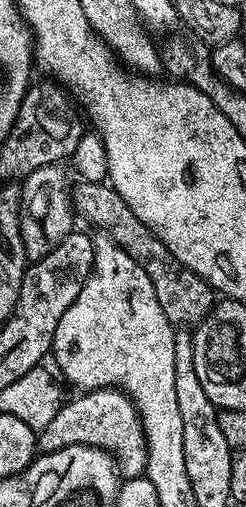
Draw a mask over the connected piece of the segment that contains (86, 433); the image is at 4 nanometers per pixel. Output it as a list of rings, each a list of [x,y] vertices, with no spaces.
[[[95,388],[76,396],[79,396],[76,400],[64,402],[49,426],[38,429],[38,451],[56,452],[65,450],[65,446],[88,444],[90,448],[100,448],[115,457],[115,465],[123,480],[144,475],[147,470],[147,435],[134,400],[118,388]]]

